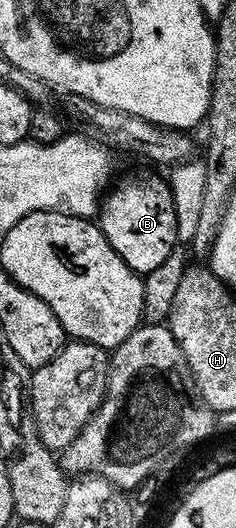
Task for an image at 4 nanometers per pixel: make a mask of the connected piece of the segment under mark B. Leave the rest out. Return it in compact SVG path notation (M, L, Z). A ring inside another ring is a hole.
M131 178L123 182L111 195L102 199L97 215L97 225L109 244L140 276L153 272L177 249L177 213L171 188L162 178Z

